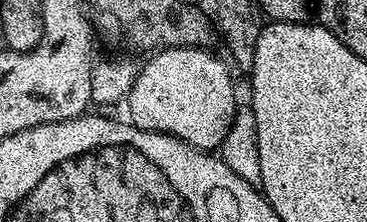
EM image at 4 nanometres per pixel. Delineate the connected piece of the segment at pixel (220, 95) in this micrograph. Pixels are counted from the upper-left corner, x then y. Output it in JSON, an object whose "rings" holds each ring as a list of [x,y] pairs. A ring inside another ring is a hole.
{"rings":[[[165,47],[157,50],[137,70],[128,90],[126,104],[132,126],[143,131],[157,131],[163,135],[173,135],[186,141],[191,147],[200,151],[215,152],[226,141],[226,135],[234,125],[238,101],[236,101],[236,87],[232,84],[232,75],[228,72],[229,64],[211,55],[211,50],[202,47]]]}

